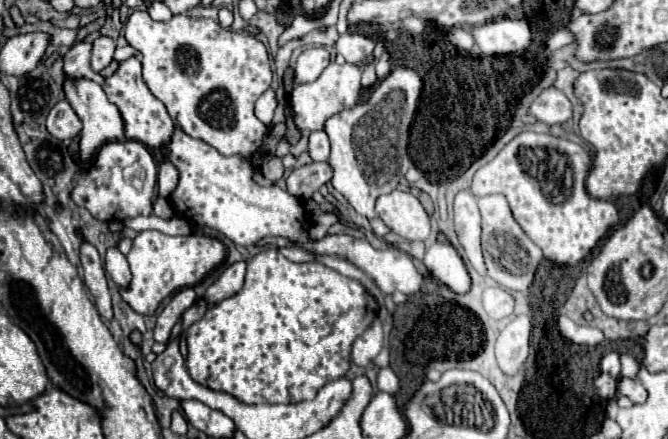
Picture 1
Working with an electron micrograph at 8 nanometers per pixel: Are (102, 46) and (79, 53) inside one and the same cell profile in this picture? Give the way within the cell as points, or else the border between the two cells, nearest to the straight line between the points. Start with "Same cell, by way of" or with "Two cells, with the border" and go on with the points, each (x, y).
Two cells, with the border (92, 43), (91, 65), (96, 72), (100, 73)

